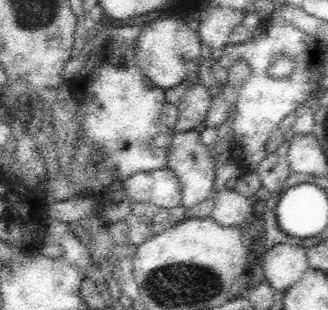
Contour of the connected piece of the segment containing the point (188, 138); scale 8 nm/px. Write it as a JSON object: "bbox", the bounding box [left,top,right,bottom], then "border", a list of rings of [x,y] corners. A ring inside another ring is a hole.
{"bbox":[166,130,215,207],"border":[[[195,130],[177,131],[168,147],[166,168],[173,171],[181,186],[181,205],[193,207],[207,199],[215,183],[214,160],[209,157],[207,146],[200,140],[200,133]]]}

